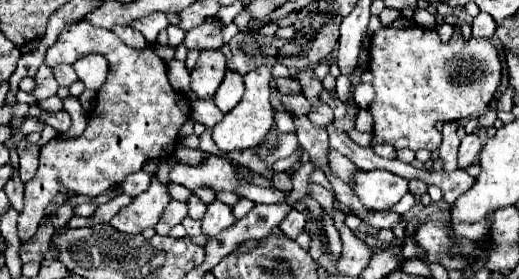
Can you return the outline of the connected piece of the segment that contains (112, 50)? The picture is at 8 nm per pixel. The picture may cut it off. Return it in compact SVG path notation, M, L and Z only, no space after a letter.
M78 20L72 24L66 24L60 32L58 40L46 50L44 64L54 68L58 64L74 64L82 56L88 54L102 54L108 60L108 76L104 86L98 90L96 106L88 118L88 126L84 134L76 140L50 140L40 148L40 168L36 176L26 184L24 192L24 210L18 216L18 236L22 242L30 240L36 234L36 228L40 220L44 218L44 210L50 204L50 200L58 194L58 186L68 186L70 192L78 192L84 196L98 196L114 186L118 186L128 174L138 172L146 162L150 160L166 160L174 154L174 144L178 138L180 126L190 118L192 104L188 98L180 92L176 92L168 78L166 78L166 62L156 54L154 46L148 44L144 50L136 50L132 46L126 46L114 32L102 30L96 26L90 26L86 20Z

